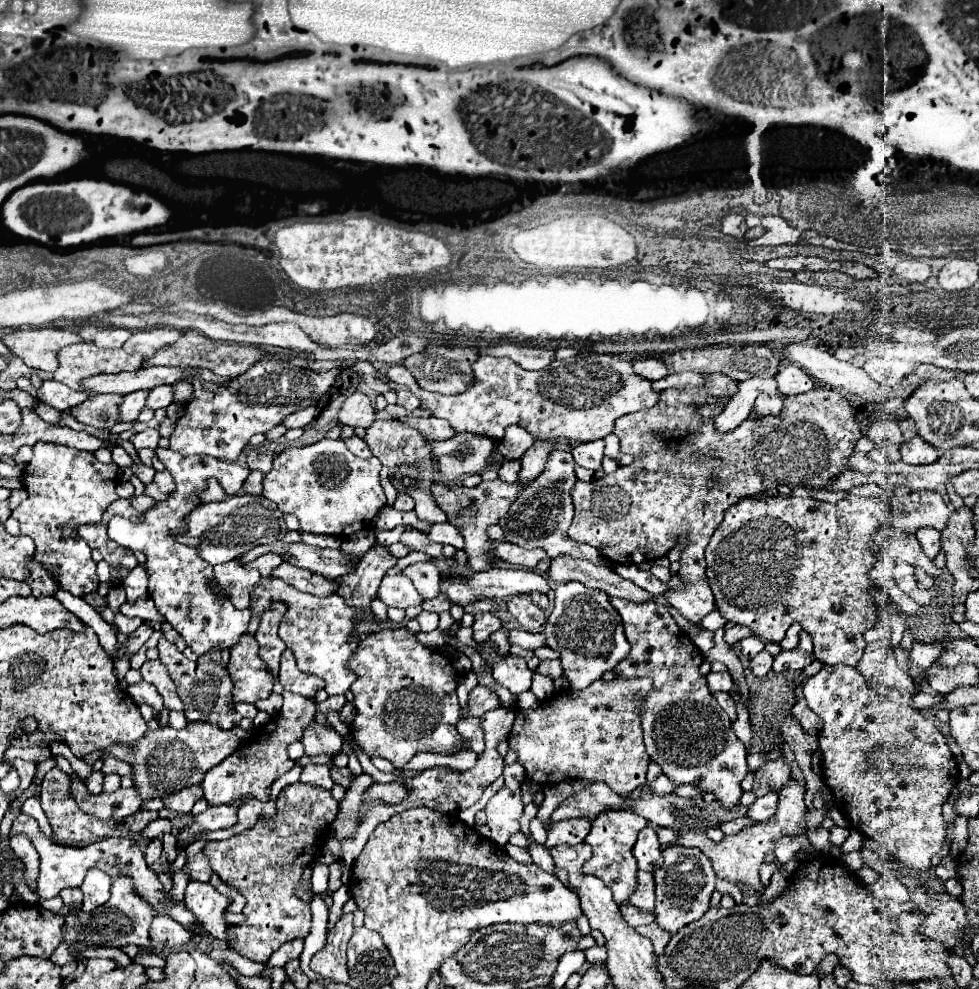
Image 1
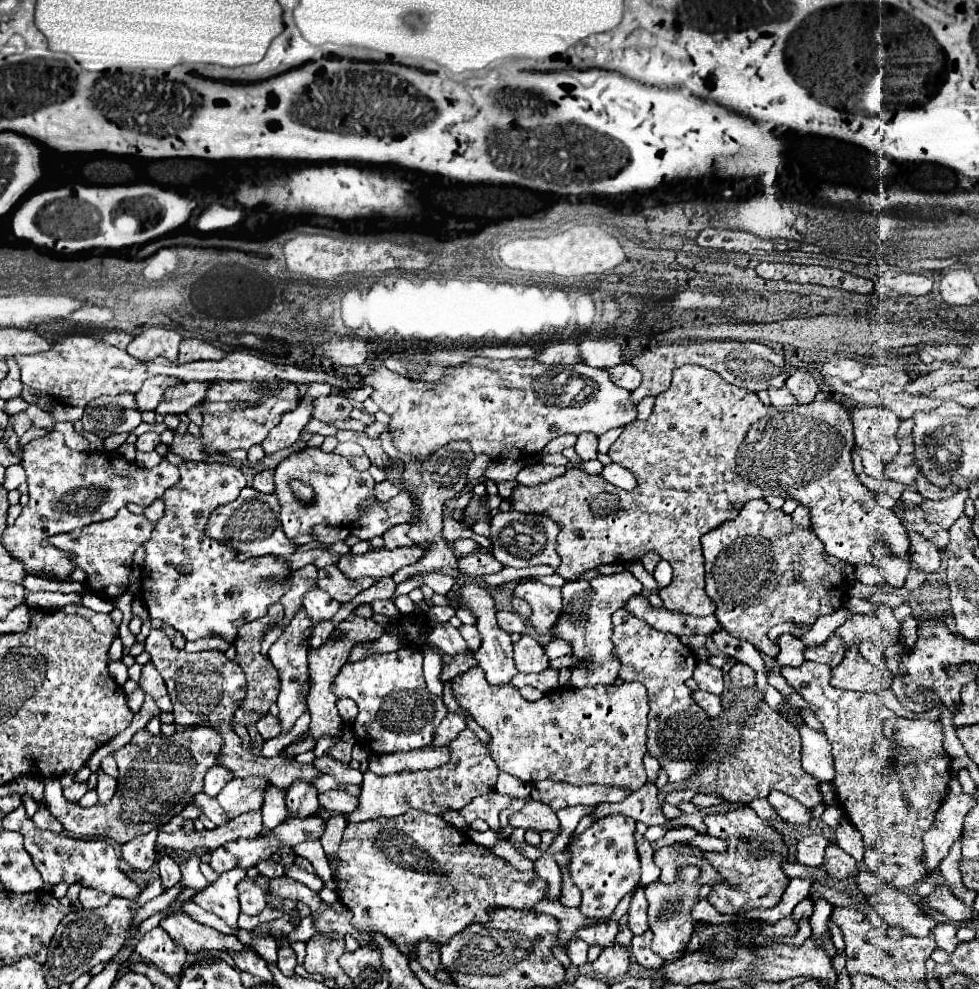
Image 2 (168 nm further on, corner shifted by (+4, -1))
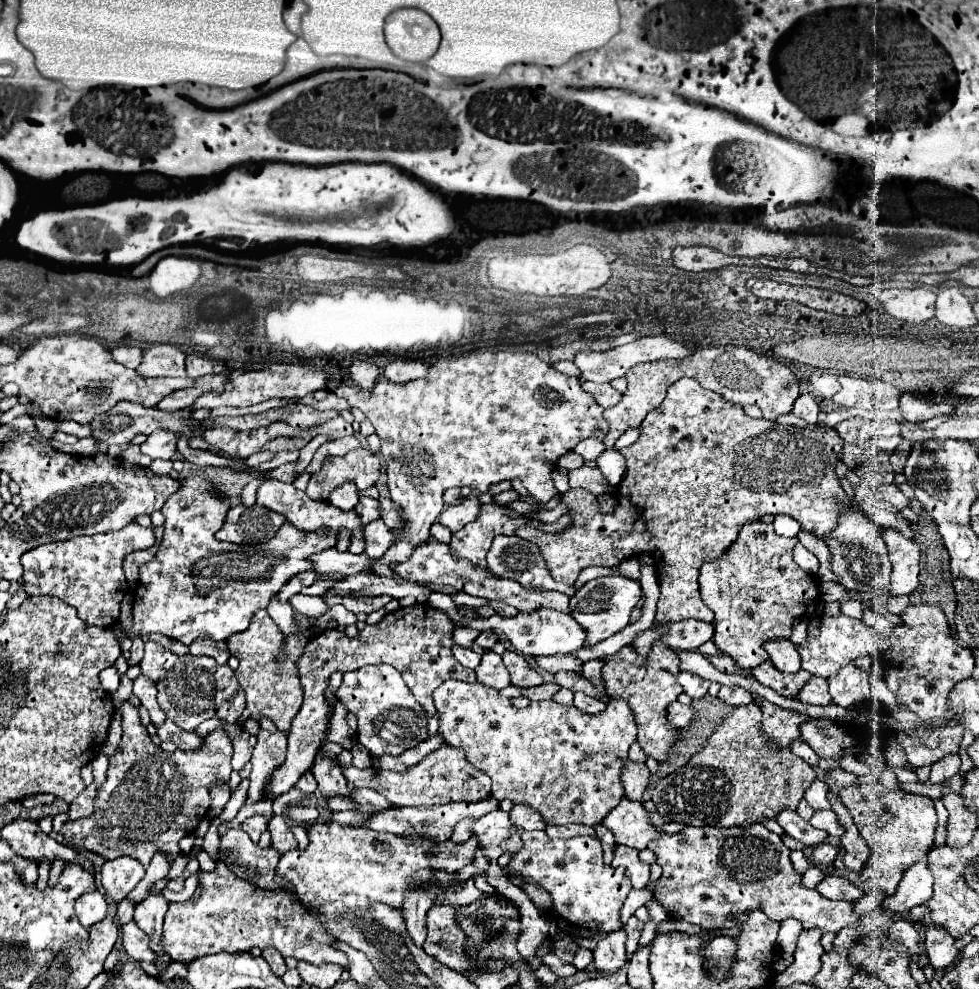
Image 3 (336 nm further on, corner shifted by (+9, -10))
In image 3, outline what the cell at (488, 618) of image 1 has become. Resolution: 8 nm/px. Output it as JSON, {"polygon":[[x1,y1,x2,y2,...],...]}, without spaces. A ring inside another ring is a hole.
{"polygon":[[455,645,455,647,453,647,453,655,455,655,455,659,457,659,463,667,467,667,467,669,475,669,475,667,481,663,481,655,475,653,473,649,463,649,463,647]]}

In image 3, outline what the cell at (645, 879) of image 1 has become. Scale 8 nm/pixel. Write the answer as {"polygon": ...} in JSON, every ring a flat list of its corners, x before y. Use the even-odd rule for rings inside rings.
{"polygon":[[631,917,631,919,629,919,629,923,625,925,625,931,627,931,627,943,625,943,627,957,631,957,631,953,633,953,635,949,639,949,641,927,643,927,643,923,641,923,641,921,637,921,635,917]]}

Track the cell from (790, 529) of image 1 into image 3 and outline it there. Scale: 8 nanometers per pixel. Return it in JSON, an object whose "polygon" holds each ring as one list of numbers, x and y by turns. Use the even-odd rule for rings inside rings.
{"polygon":[[755,521,755,523,749,523,747,527,741,529,739,539,727,549,727,553,723,553,721,559,707,561,701,567,701,573,699,573,701,599,715,613,713,643,725,655,729,655,739,669,751,671,753,667,763,663,763,659,769,657,763,651,763,641,767,641,767,639,789,639,793,621,799,619,801,615,805,615,809,601,819,599,819,581,817,581,817,577,805,573,793,561,793,547,797,543,799,543,797,537,793,537,793,539,779,537,773,531,773,525]]}

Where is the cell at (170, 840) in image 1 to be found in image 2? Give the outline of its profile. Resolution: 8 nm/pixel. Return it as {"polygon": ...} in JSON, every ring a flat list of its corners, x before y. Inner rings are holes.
{"polygon":[[162,854,158,860,158,872,162,876,164,888,170,888,174,884,180,882,182,874,180,874,180,864,170,856,170,854]]}

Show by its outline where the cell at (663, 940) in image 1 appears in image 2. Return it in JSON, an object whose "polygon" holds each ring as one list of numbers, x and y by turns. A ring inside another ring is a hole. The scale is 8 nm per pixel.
{"polygon":[[646,930,640,936,634,936,632,938,632,956,644,968,660,968,664,964,664,960,656,952,652,952,650,942,652,942,652,932,650,930]]}

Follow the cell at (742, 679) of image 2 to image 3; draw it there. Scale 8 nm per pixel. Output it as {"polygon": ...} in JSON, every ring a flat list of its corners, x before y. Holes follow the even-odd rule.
{"polygon":[[721,687,719,689,719,701,725,703,725,705,731,705,731,707,739,707,739,705,749,705,753,701,751,693,747,693,745,689,741,687]]}

